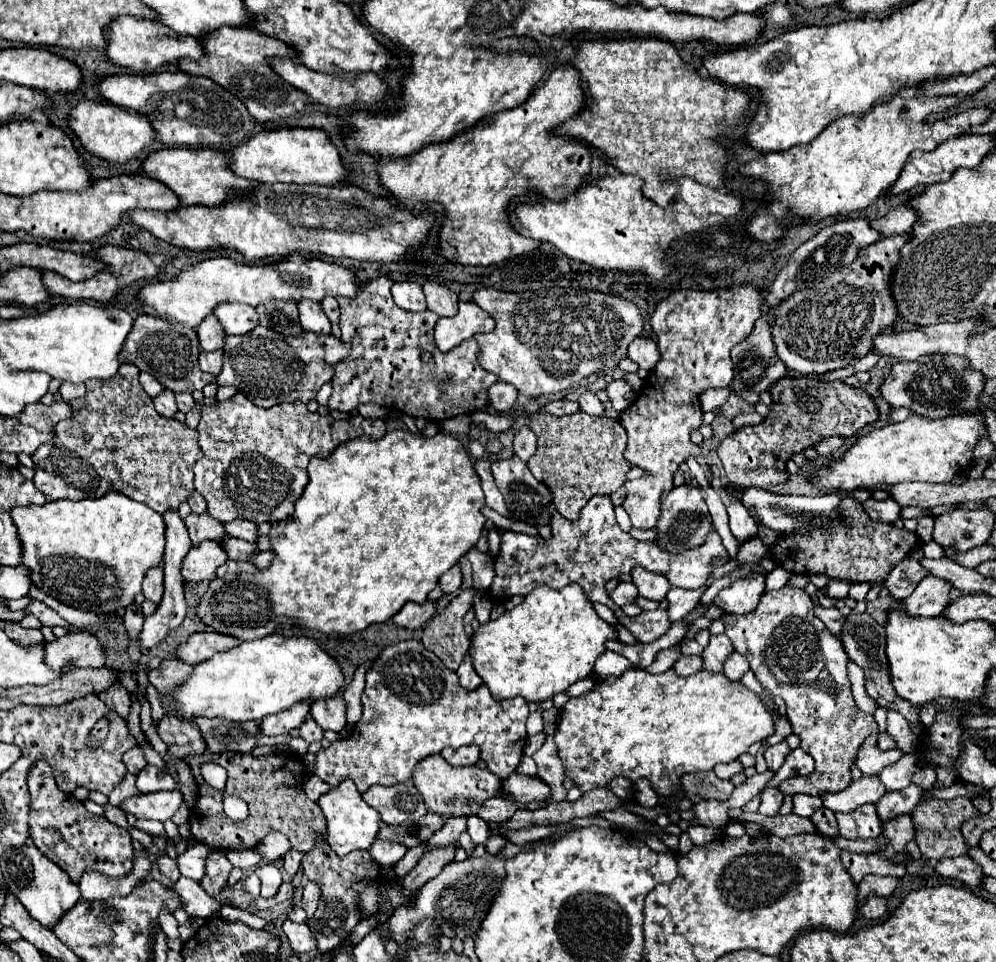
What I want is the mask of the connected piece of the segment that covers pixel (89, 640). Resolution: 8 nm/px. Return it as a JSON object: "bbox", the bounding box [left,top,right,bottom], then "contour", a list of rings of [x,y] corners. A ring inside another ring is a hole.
{"bbox":[44,631,104,671],"contour":[[[70,631],[66,637],[60,637],[44,647],[44,663],[52,671],[64,671],[68,665],[74,665],[76,669],[94,669],[94,667],[104,667],[104,649],[100,647],[98,639],[86,631]]]}

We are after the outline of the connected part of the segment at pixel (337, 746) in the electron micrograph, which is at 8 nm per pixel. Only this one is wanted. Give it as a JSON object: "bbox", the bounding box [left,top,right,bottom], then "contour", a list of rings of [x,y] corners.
{"bbox":[314,639,528,793],"contour":[[[414,639],[398,641],[380,651],[366,673],[362,707],[362,719],[346,741],[332,743],[318,753],[314,773],[330,787],[352,779],[358,791],[364,793],[374,783],[392,785],[410,781],[412,767],[420,759],[440,753],[444,747],[478,745],[486,767],[502,779],[516,771],[524,755],[528,701],[520,697],[494,701],[484,685],[476,691],[464,691],[458,675],[446,669],[430,649]]]}

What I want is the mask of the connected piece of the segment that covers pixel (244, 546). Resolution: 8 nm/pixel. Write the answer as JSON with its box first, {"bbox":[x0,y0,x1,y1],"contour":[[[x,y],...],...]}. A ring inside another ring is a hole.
{"bbox":[220,535,256,561],"contour":[[[224,535],[220,539],[220,543],[222,543],[222,549],[228,555],[228,559],[234,559],[234,561],[238,561],[238,559],[246,561],[256,551],[254,543],[248,543],[248,541],[236,539],[236,537],[228,537],[228,535]]]}

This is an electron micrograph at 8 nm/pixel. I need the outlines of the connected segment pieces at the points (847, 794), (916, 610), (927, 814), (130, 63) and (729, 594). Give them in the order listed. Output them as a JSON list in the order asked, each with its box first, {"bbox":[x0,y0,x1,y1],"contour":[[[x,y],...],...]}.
[{"bbox":[822,775,886,811],"contour":[[[878,775],[860,777],[858,781],[852,781],[846,789],[840,793],[824,793],[822,801],[826,809],[832,811],[852,811],[864,803],[878,803],[886,795],[886,787],[880,783]]]},{"bbox":[902,575,952,617],"contour":[[[932,575],[924,577],[918,583],[918,587],[914,589],[914,593],[902,601],[904,613],[908,613],[912,617],[940,615],[944,611],[944,607],[948,605],[950,589],[952,589],[952,585],[944,579],[938,579]]]},{"bbox":[912,797,976,861],"contour":[[[956,797],[952,801],[940,801],[940,799],[932,799],[932,801],[920,801],[914,809],[912,809],[912,823],[916,829],[916,843],[924,855],[924,859],[928,861],[938,861],[942,857],[958,857],[958,855],[966,855],[968,847],[962,839],[960,827],[966,819],[974,817],[976,809],[972,805],[972,801],[968,797]]]},{"bbox":[104,15,204,73],"contour":[[[120,15],[104,27],[104,39],[106,39],[106,57],[114,65],[128,67],[136,73],[150,73],[156,71],[162,63],[172,63],[176,59],[188,57],[188,59],[200,59],[204,55],[204,49],[200,47],[200,41],[190,35],[176,35],[170,27],[164,27],[162,23],[138,19],[132,15]]]},{"bbox":[712,573,766,615],"contour":[[[752,573],[750,577],[744,577],[732,583],[730,587],[722,589],[712,599],[712,605],[720,607],[724,613],[746,615],[758,607],[760,597],[764,595],[764,589],[766,589],[766,575]]]}]

